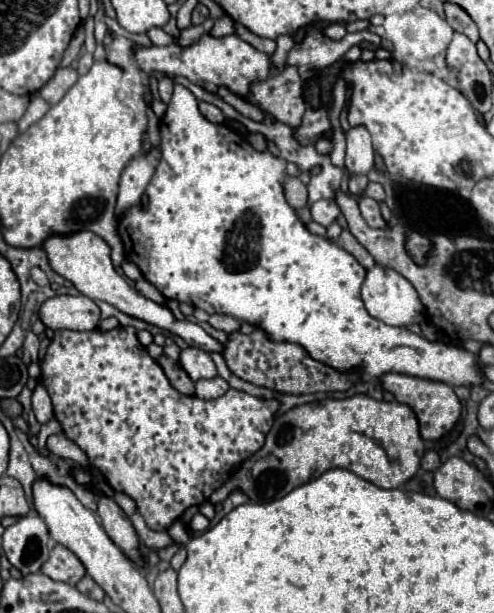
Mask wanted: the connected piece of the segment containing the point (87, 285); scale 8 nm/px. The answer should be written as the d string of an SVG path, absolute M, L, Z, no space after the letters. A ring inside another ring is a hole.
M78 232L78 236L54 236L54 240L46 240L44 250L48 254L48 260L50 260L52 268L60 276L70 280L78 288L78 292L82 292L84 296L88 296L92 300L104 300L104 302L112 304L114 308L118 308L120 312L124 312L132 318L144 320L152 326L158 326L158 328L170 332L172 336L178 336L184 342L188 342L190 346L200 348L208 354L210 352L220 352L222 354L224 346L216 338L212 338L200 324L188 322L186 318L176 320L176 316L166 306L152 302L150 298L142 296L136 288L132 288L128 284L128 280L116 272L116 268L110 260L110 246L100 236L94 236L94 232Z

